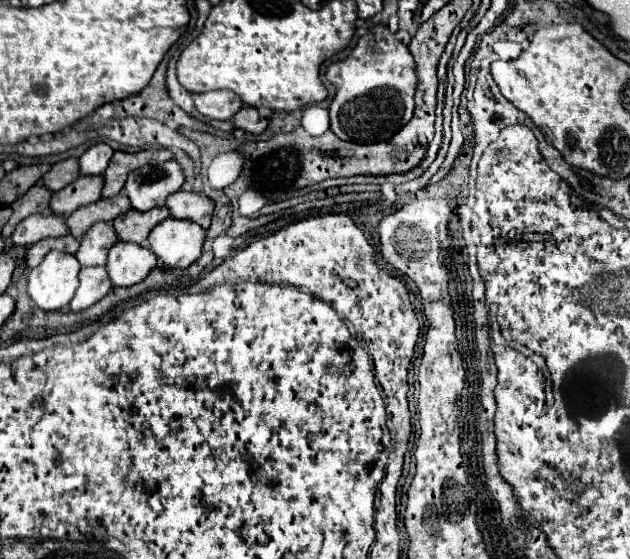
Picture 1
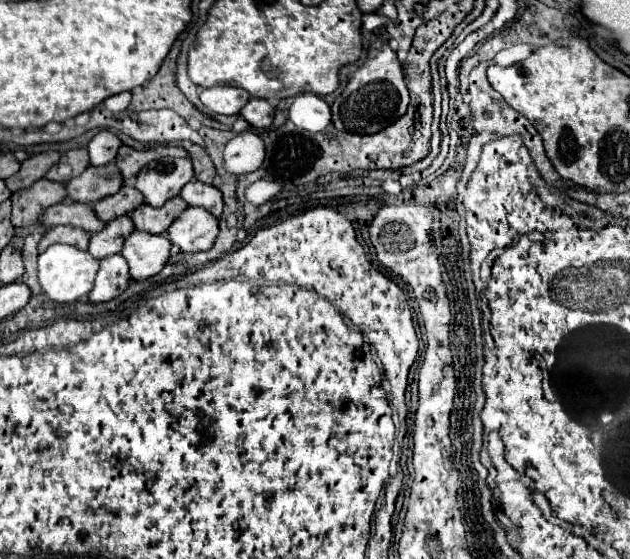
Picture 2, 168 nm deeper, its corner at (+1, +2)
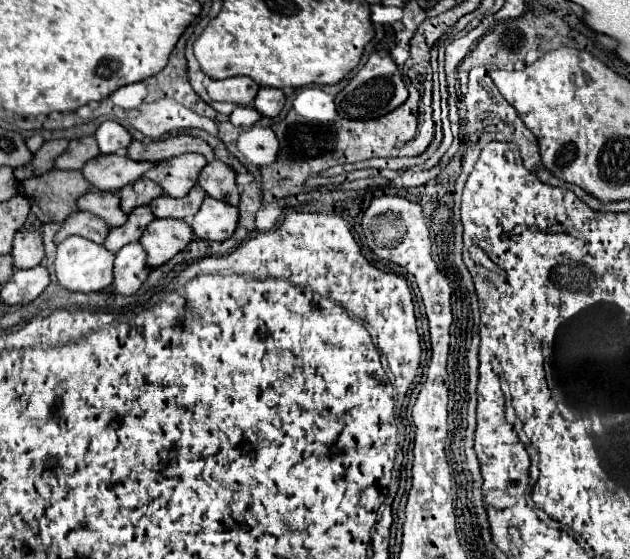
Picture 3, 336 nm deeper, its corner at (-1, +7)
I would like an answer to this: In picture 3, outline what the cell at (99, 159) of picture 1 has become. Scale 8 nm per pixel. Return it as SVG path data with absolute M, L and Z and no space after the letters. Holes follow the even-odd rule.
M107 120L103 122L97 132L95 132L95 138L97 138L97 144L99 144L99 150L103 154L115 154L115 152L123 152L127 150L127 146L131 144L131 134L119 124L119 122L113 122L113 120Z

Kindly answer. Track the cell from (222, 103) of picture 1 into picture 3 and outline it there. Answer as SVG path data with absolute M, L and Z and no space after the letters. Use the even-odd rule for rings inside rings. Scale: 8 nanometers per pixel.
M233 76L225 80L211 80L207 92L213 100L247 106L255 100L259 92L259 84L255 84L249 76Z

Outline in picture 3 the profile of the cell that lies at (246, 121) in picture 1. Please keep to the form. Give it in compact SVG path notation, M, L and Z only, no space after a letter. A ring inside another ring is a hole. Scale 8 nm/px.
M261 88L253 102L253 106L263 116L269 116L269 118L275 118L283 110L283 104L285 104L285 94L279 88Z

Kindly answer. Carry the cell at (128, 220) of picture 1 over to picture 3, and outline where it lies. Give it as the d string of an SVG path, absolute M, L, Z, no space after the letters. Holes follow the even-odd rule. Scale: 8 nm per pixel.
M193 186L191 192L183 198L159 196L149 206L155 212L155 218L179 218L179 220L187 220L191 224L195 212L199 212L199 204L203 204L205 196L207 194L203 192L203 188Z

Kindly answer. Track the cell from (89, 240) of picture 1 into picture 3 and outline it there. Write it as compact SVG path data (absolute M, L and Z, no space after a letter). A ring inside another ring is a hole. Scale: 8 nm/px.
M149 206L135 208L129 214L129 218L127 218L127 222L123 226L111 228L111 232L109 232L107 240L105 240L105 248L111 250L111 252L119 252L125 244L137 242L139 236L145 232L147 224L151 224L153 220L155 220L155 216L153 216L153 212L151 212Z

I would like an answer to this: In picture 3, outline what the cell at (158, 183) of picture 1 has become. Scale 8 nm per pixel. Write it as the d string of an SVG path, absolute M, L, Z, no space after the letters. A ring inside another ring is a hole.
M183 154L159 162L145 176L163 186L167 196L181 198L187 196L187 192L197 184L199 172L205 168L205 164L207 160L201 154Z

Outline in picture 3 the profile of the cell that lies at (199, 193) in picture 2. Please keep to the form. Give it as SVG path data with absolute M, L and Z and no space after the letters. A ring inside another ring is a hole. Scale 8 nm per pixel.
M213 160L209 162L201 176L199 176L199 186L217 200L225 200L227 204L237 206L239 204L239 188L235 182L235 170L229 168L225 162L221 160Z

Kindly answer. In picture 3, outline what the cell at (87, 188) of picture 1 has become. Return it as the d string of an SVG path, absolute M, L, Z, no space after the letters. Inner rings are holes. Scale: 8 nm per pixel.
M99 154L95 160L89 160L81 172L93 188L119 192L125 184L139 180L153 166L151 162L135 162L121 154Z

